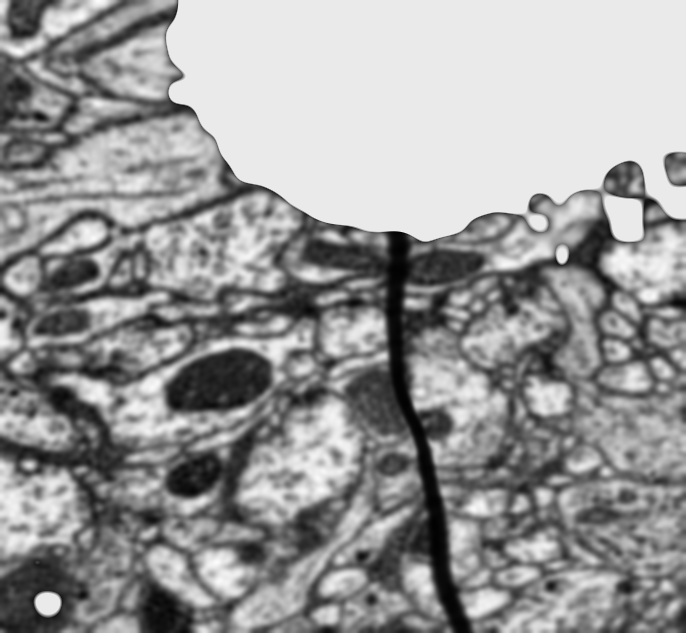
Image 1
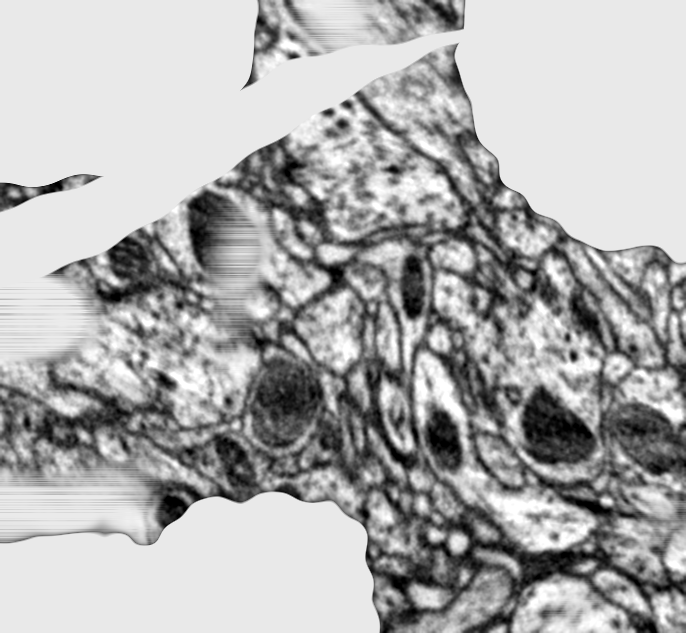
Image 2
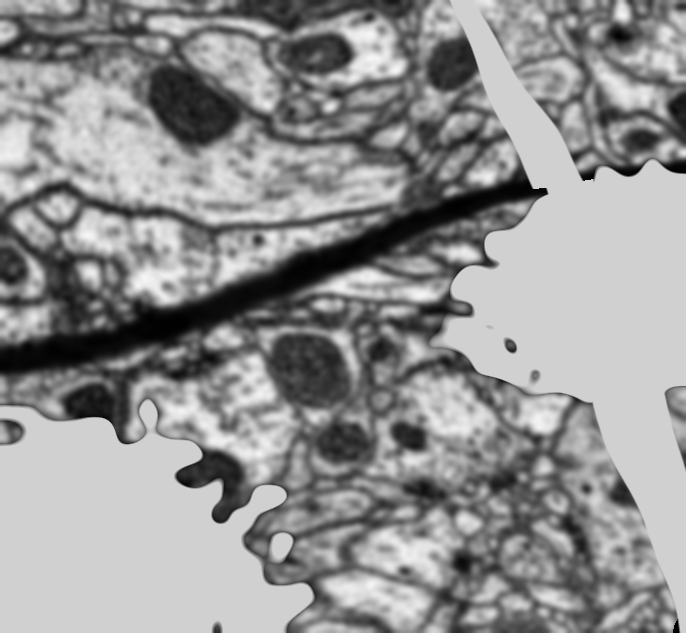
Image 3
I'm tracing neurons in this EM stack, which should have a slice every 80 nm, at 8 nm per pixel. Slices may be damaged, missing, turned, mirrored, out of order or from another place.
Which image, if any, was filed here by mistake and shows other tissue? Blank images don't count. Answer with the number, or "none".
none

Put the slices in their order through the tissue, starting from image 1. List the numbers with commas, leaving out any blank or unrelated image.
1, 2, 3

